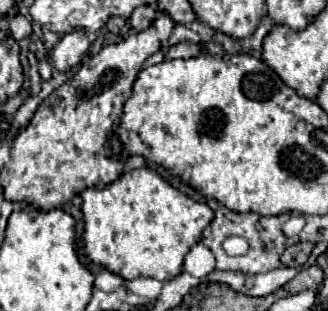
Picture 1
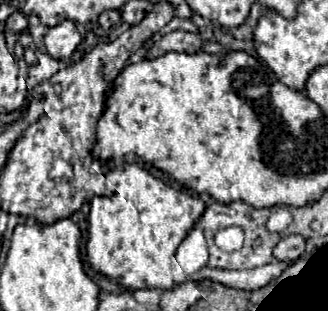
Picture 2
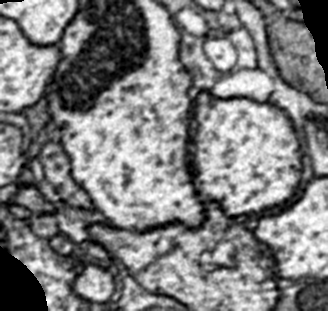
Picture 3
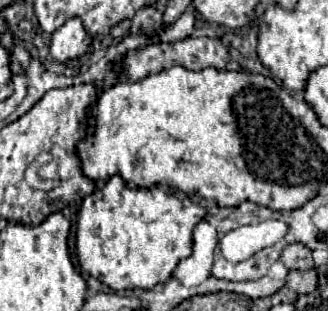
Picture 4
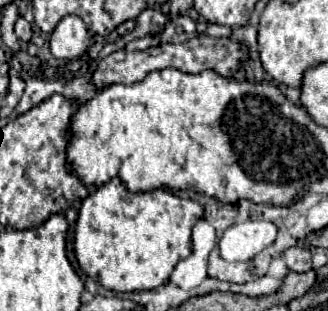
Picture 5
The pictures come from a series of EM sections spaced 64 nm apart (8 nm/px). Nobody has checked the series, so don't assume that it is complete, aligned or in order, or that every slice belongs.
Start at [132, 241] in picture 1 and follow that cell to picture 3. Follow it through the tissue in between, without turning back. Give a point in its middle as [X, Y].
[247, 158]

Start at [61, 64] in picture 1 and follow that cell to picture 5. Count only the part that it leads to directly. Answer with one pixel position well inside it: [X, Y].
[71, 39]

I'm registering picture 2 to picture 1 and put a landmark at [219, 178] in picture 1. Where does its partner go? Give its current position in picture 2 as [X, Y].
[212, 171]

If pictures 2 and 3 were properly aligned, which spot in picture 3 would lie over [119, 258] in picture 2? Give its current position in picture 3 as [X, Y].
[272, 169]

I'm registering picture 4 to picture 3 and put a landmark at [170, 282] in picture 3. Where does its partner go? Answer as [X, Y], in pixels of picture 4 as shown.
[44, 115]

